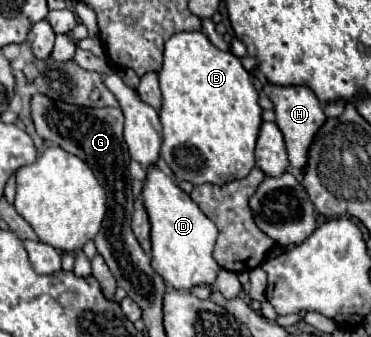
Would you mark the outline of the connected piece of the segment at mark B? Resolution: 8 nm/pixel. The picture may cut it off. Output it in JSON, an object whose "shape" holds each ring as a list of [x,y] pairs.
{"shape":[[[178,32],[164,46],[164,64],[158,72],[162,90],[162,150],[160,156],[168,168],[192,184],[226,184],[242,180],[254,168],[254,146],[262,124],[258,92],[250,82],[242,62],[224,50],[218,50],[202,32]]]}

